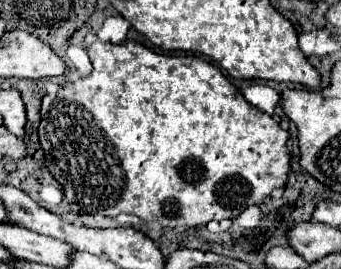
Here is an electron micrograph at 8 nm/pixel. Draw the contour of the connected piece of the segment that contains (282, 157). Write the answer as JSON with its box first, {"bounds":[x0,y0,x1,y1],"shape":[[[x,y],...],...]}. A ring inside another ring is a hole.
{"bounds":[39,41,291,229],"shape":[[[95,41],[87,49],[89,59],[93,63],[93,71],[85,79],[77,79],[75,83],[67,83],[67,87],[61,87],[57,95],[45,95],[41,105],[41,125],[39,125],[39,141],[45,151],[45,161],[49,173],[61,183],[65,197],[71,203],[77,203],[85,213],[99,213],[105,217],[115,217],[119,213],[131,213],[137,215],[145,223],[161,223],[161,227],[175,229],[175,227],[205,227],[209,221],[221,221],[221,219],[235,219],[239,213],[249,207],[257,205],[263,199],[271,197],[273,189],[285,187],[287,175],[291,171],[291,155],[287,151],[287,139],[289,133],[279,127],[279,123],[263,113],[261,109],[249,105],[245,97],[237,91],[237,87],[221,73],[221,69],[201,57],[189,57],[189,55],[157,55],[151,49],[139,45],[139,43],[101,43]]]}

